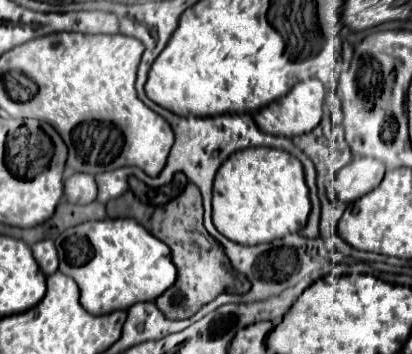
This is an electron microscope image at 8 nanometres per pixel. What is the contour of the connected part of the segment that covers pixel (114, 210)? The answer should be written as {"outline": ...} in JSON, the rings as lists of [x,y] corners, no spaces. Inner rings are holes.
{"outline":[[[187,184],[185,190],[171,202],[167,202],[165,206],[149,206],[149,204],[143,204],[139,202],[131,190],[127,190],[123,196],[115,198],[115,200],[109,200],[107,202],[107,216],[109,218],[133,218],[137,220],[139,224],[143,224],[151,234],[155,234],[155,238],[163,240],[169,248],[171,248],[171,260],[177,268],[177,282],[165,292],[161,294],[155,304],[157,308],[169,318],[169,320],[181,320],[181,318],[191,318],[201,306],[209,304],[215,296],[219,296],[221,292],[227,292],[233,282],[235,282],[235,270],[231,268],[231,262],[229,262],[229,270],[227,270],[227,256],[221,248],[221,244],[217,240],[213,240],[209,236],[209,232],[205,230],[203,226],[203,204],[201,204],[201,192],[193,188],[193,184]]]}

